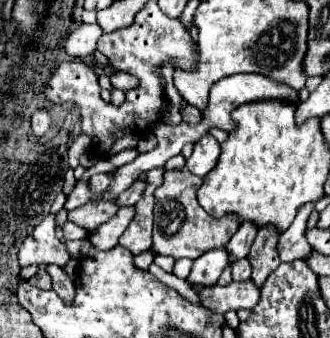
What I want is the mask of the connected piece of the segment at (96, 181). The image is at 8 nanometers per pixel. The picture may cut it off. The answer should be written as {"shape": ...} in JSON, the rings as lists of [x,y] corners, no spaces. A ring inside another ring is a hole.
{"shape":[[[93,175],[93,177],[89,179],[89,189],[91,189],[95,195],[105,193],[107,187],[109,187],[109,179],[107,179],[107,175]]]}

